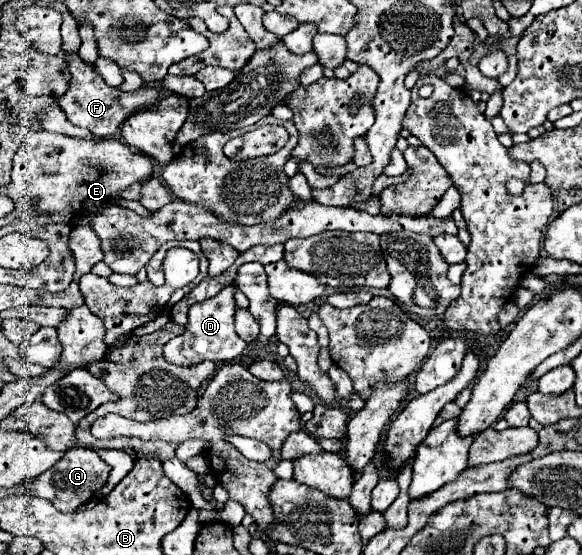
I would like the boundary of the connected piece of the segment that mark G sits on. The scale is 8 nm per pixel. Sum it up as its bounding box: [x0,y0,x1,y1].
[22,448,110,512]

